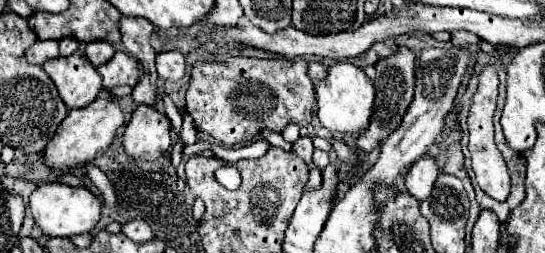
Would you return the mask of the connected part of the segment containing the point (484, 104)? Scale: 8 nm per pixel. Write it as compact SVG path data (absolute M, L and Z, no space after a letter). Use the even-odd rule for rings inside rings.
M485 66L479 72L479 86L477 92L471 98L471 108L469 108L469 150L471 150L471 160L473 160L473 172L477 178L479 187L491 198L499 202L506 201L511 190L511 178L505 166L505 160L501 158L501 152L495 146L493 140L493 112L495 112L495 102L497 102L497 70L495 66Z

